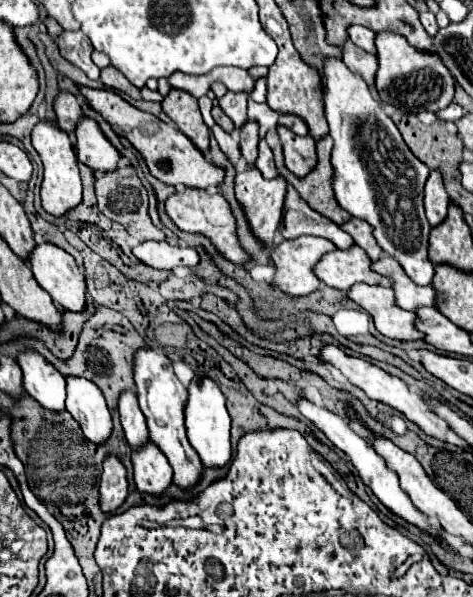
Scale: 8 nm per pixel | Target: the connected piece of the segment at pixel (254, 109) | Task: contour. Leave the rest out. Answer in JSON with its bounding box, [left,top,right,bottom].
[247,98,277,138]

